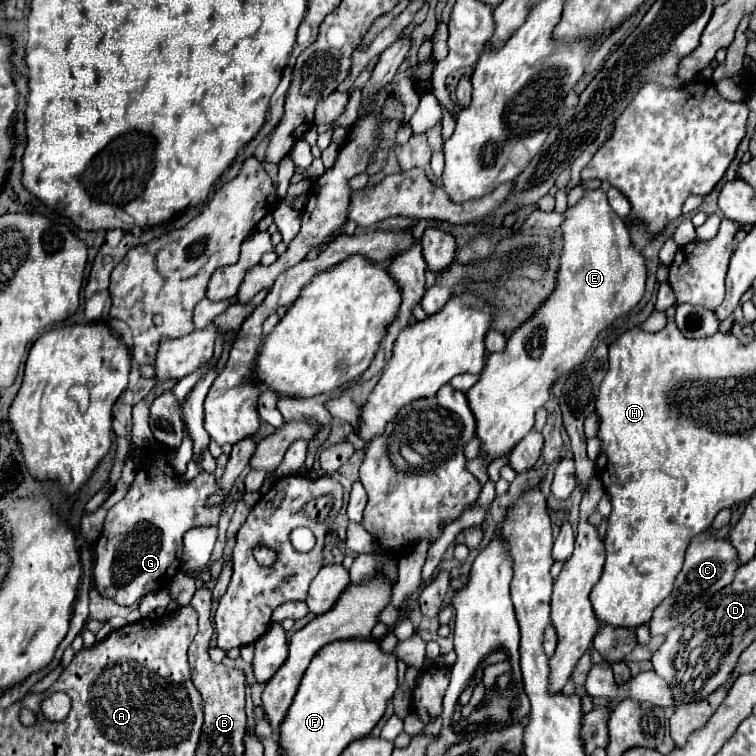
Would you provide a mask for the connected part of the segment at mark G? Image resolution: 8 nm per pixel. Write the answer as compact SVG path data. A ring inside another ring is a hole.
M150 464L148 468L140 468L136 472L134 484L126 492L126 496L116 502L106 516L104 530L96 542L96 562L94 562L94 586L100 596L112 598L120 606L134 606L140 596L162 590L168 580L172 580L180 568L182 556L182 538L190 528L210 526L218 522L220 506L206 508L206 498L216 490L214 474L200 472L192 482L180 484L178 474L170 464Z

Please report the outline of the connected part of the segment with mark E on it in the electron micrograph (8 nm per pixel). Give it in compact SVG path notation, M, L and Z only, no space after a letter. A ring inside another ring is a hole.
M586 190L584 198L566 210L566 220L562 222L562 258L560 258L558 286L552 296L542 304L538 314L522 324L510 338L508 346L502 352L488 354L486 366L482 370L480 380L466 390L468 406L476 418L476 436L480 440L480 456L488 462L502 458L512 450L534 426L534 412L546 404L552 382L558 378L556 374L568 374L576 366L582 364L586 352L592 348L598 332L612 324L618 316L632 310L640 298L644 296L646 282L646 266L644 256L632 246L630 232L624 220L614 214L610 208L606 194L598 190Z

